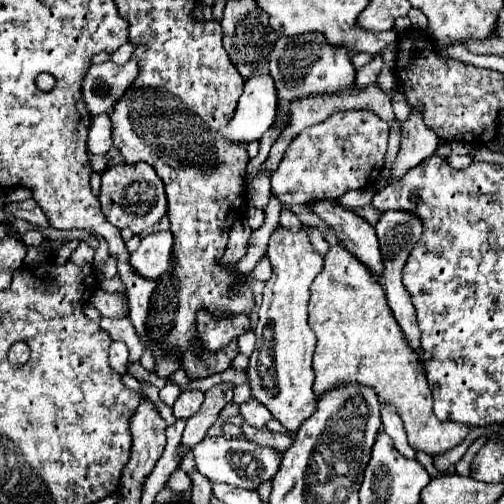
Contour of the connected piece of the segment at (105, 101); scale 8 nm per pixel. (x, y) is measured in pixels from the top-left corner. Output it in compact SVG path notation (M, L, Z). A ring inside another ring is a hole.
M128 60L126 64L118 66L114 62L104 62L90 66L82 92L84 92L84 102L90 114L110 114L114 104L124 96L128 86L136 80L138 70L138 60Z

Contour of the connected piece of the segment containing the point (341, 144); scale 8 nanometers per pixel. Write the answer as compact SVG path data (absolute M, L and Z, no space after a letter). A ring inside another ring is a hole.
M344 110L328 116L324 122L302 130L288 146L280 168L272 174L272 192L284 206L308 206L320 200L338 200L348 190L370 186L378 180L384 168L384 156L388 146L388 124L370 110Z

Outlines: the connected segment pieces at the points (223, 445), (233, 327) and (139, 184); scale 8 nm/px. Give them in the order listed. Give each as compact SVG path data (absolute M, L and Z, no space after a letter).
M204 438L196 448L194 448L194 458L198 472L204 474L206 478L214 482L224 482L230 486L240 486L244 490L258 490L262 482L272 482L276 472L280 470L282 464L282 454L276 448L270 446L260 446L254 444L246 438Z
M204 310L198 314L198 334L210 352L224 348L232 338L238 338L248 330L250 330L250 320L242 314L220 320Z
M138 162L138 164L114 164L102 172L102 192L100 192L102 212L110 224L116 228L130 228L134 234L148 232L156 222L166 214L166 196L164 184L156 176L154 168Z

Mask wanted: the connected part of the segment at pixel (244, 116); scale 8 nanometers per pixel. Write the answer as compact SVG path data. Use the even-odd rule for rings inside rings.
M252 74L238 100L234 118L224 126L224 136L232 142L260 140L276 120L276 88L270 74Z

